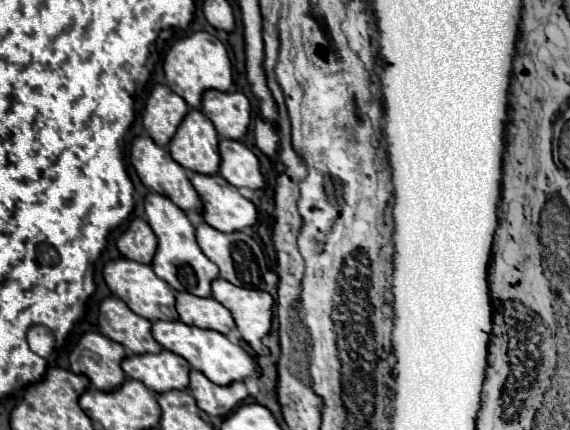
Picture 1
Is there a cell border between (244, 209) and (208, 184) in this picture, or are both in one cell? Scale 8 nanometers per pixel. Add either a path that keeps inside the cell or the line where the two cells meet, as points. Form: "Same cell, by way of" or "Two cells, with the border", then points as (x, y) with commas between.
Same cell, by way of (239, 211)

